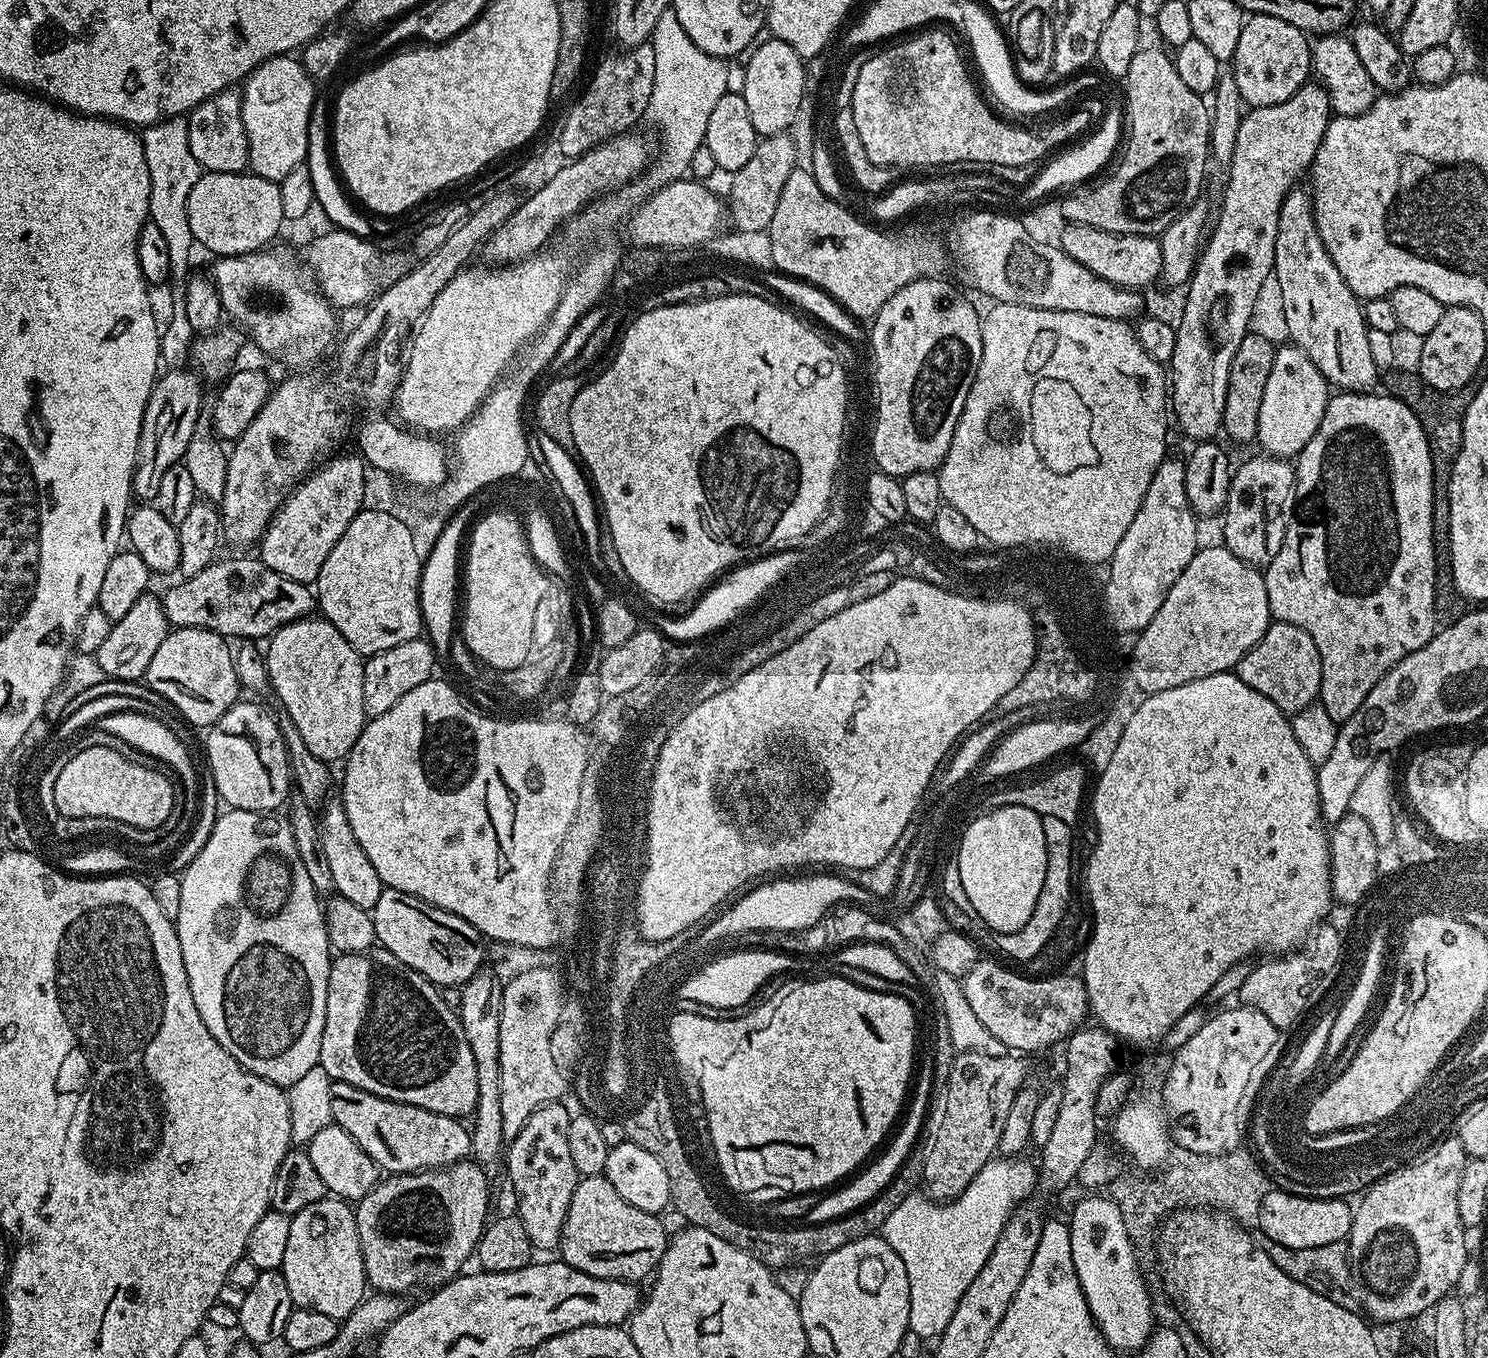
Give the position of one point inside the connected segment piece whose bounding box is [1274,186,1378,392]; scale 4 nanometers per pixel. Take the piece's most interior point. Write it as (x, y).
(1325, 319)

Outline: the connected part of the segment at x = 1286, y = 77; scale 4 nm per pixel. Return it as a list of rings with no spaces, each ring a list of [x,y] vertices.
[[[1270,14],[1249,15],[1238,37],[1238,50],[1230,61],[1230,74],[1238,82],[1245,105],[1249,109],[1270,107],[1286,102],[1300,87],[1309,83],[1312,71],[1312,45],[1298,26],[1270,18]]]

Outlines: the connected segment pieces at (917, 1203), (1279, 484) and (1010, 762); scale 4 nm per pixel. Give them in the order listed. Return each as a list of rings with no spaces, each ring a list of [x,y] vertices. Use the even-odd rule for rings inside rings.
[[[993,1157],[955,1199],[935,1201],[915,1192],[883,1222],[880,1235],[902,1259],[910,1283],[909,1331],[921,1339],[932,1340],[944,1332],[967,1287],[994,1250],[1013,1209],[1025,1201],[1037,1184],[1035,1165],[1024,1159]]]
[[[1259,454],[1232,472],[1228,500],[1224,503],[1223,547],[1253,566],[1266,566],[1282,550],[1288,517],[1296,495],[1296,470],[1287,459]]]
[[[1096,710],[1082,714],[1079,718],[1056,719],[1033,720],[1007,732],[983,761],[982,770],[999,775],[1002,779],[1012,778],[1058,754],[1081,747],[1084,740],[1094,732],[1094,728],[1088,728],[1088,724],[1096,722]]]

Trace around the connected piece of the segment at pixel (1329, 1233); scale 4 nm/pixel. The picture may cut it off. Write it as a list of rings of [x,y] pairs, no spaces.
[[[1271,1190],[1262,1198],[1258,1228],[1282,1246],[1302,1248],[1326,1246],[1326,1242],[1347,1241],[1352,1225],[1353,1205],[1347,1199],[1320,1199]]]

